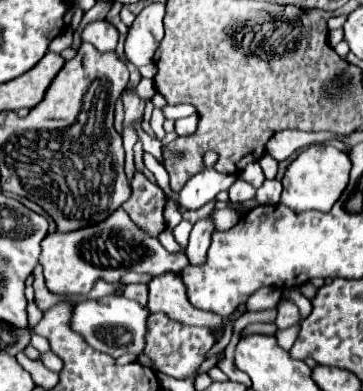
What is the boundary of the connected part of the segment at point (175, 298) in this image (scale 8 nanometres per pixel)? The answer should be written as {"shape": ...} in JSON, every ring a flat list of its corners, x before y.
{"shape":[[164,272,160,276,154,276,148,282,148,288,150,288,148,300,150,312,164,312,172,320,186,326,208,326,212,328,212,332,218,332,218,328,222,326,220,316,214,316,212,312,202,312,186,300,186,288,182,284,180,274]]}

